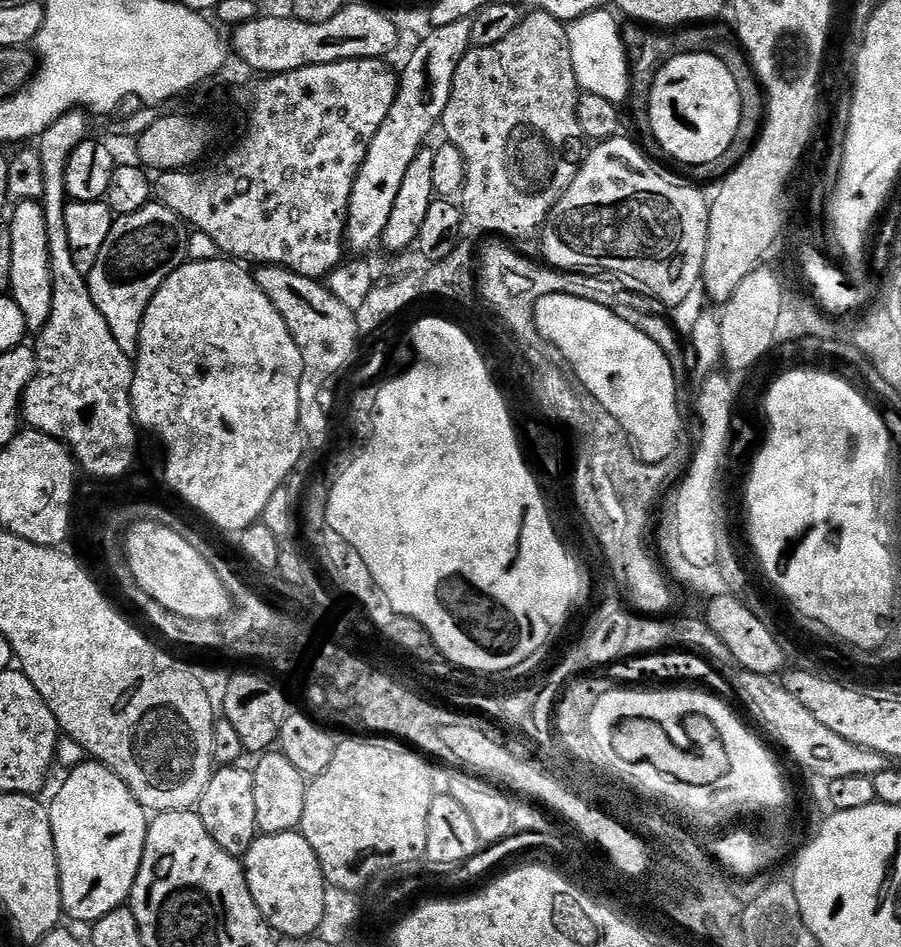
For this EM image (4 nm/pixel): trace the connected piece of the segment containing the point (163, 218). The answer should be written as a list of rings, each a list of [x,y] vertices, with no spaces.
[[[149,202],[142,210],[116,216],[112,221],[110,238],[106,238],[94,270],[86,275],[94,306],[98,306],[102,318],[106,318],[110,334],[114,334],[127,356],[135,357],[140,350],[142,322],[154,294],[158,294],[162,282],[188,260],[189,231],[189,225],[174,214],[174,210],[159,202]]]

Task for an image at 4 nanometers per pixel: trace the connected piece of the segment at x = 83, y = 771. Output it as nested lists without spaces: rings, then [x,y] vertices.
[[[85,762],[64,777],[64,785],[57,790],[56,797],[50,800],[48,809],[54,830],[54,846],[60,859],[64,916],[72,920],[95,922],[129,903],[146,846],[150,816],[136,801],[126,782],[122,782],[122,778],[104,764]]]

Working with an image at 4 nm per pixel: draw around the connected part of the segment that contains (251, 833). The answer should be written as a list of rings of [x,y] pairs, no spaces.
[[[220,766],[213,771],[210,782],[202,794],[198,811],[210,838],[231,856],[247,857],[250,846],[261,835],[258,826],[258,809],[254,804],[254,771],[245,766]]]

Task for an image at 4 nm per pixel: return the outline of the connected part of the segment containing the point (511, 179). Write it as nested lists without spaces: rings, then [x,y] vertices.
[[[535,10],[529,11],[527,15],[521,19],[518,26],[514,26],[514,30],[510,30],[510,34],[506,34],[506,38],[502,38],[502,42],[494,42],[494,46],[482,46],[471,47],[468,50],[468,55],[465,60],[458,62],[458,70],[454,70],[454,86],[450,90],[450,102],[446,102],[446,110],[444,111],[444,119],[442,121],[442,132],[446,135],[447,143],[458,146],[458,150],[462,150],[462,158],[466,158],[466,182],[464,183],[464,189],[460,192],[458,197],[459,203],[462,205],[462,211],[466,217],[467,223],[472,224],[476,228],[481,228],[484,232],[497,232],[495,234],[500,238],[507,238],[506,236],[513,236],[516,240],[524,240],[527,236],[535,237],[539,233],[540,229],[544,227],[544,219],[550,214],[550,210],[554,207],[559,200],[562,198],[562,194],[570,186],[570,182],[574,182],[576,177],[576,171],[580,169],[581,163],[586,155],[586,140],[582,134],[582,126],[580,125],[580,97],[582,95],[582,89],[580,83],[576,81],[574,76],[574,62],[570,62],[570,42],[568,41],[568,29],[566,27],[565,21],[554,18],[550,14],[545,12],[537,12]]]

